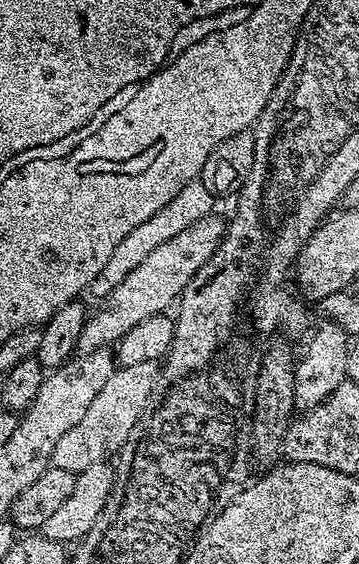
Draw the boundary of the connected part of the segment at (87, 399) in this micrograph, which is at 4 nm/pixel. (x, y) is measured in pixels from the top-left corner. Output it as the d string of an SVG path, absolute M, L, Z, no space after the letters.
M110 347L76 353L46 377L32 406L22 413L19 421L25 428L57 428L57 432L65 434L86 416L95 394L114 371L115 356Z

